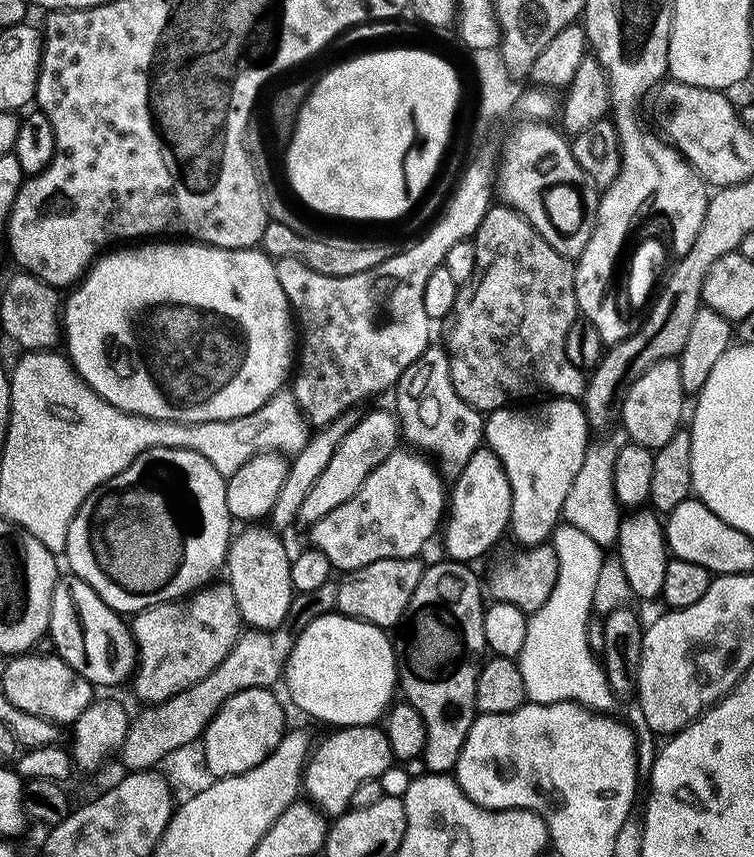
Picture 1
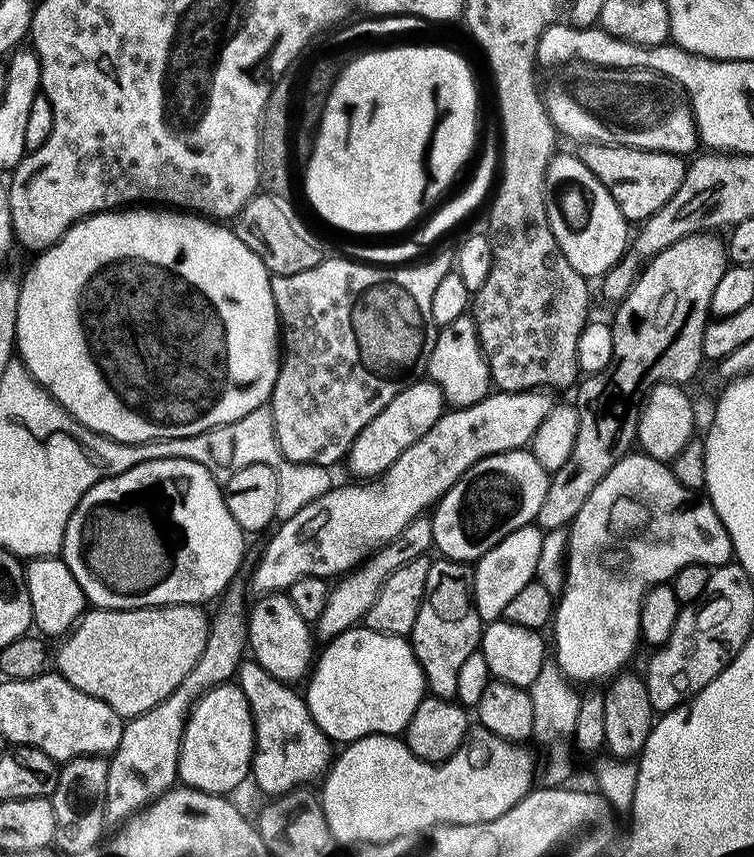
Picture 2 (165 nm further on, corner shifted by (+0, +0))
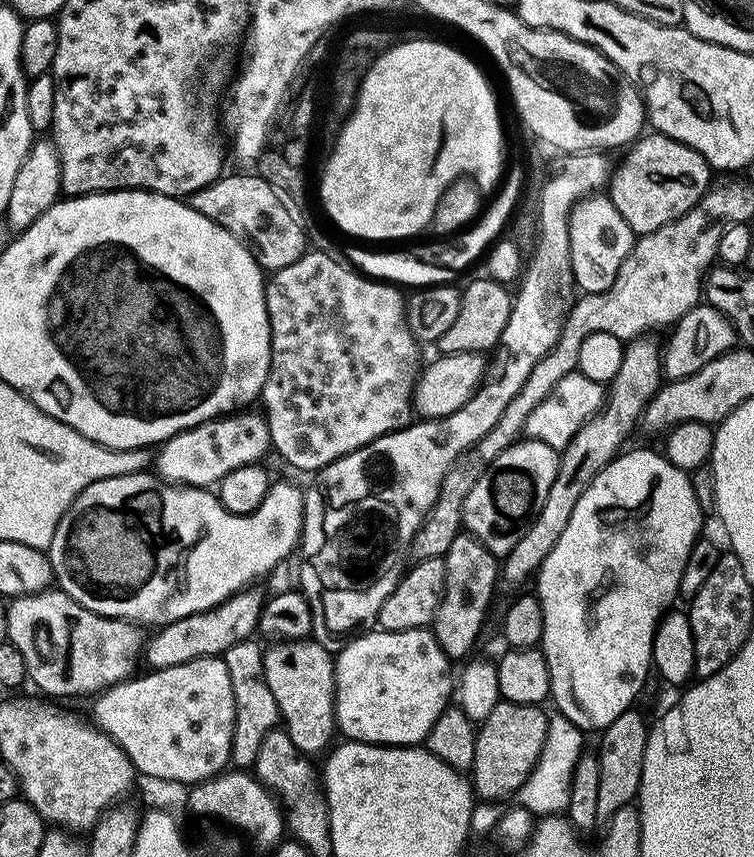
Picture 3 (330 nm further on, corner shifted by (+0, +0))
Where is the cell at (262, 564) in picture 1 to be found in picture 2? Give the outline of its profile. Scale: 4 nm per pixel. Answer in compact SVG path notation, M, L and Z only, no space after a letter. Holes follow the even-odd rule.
M270 592L259 597L256 605L246 612L248 619L247 651L251 659L257 660L274 678L284 684L295 685L296 680L303 681L309 675L314 664L312 640L314 632L310 624L298 614L297 607L284 592Z

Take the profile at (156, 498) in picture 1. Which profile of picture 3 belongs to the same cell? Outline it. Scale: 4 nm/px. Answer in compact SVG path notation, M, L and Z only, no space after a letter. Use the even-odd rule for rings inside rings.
M151 471L135 472L125 476L115 476L94 482L82 490L82 494L66 510L66 514L58 522L54 530L52 545L46 550L48 560L52 563L52 574L59 591L67 594L71 600L77 600L86 610L97 612L99 616L113 616L119 620L131 620L141 626L163 626L178 618L186 618L190 614L198 614L218 606L222 601L230 599L236 592L245 591L255 576L264 576L272 572L288 555L297 551L300 533L304 530L304 494L300 486L288 480L280 480L271 485L261 504L252 513L231 513L224 508L219 495L208 488L189 488L186 484L170 484L160 479Z

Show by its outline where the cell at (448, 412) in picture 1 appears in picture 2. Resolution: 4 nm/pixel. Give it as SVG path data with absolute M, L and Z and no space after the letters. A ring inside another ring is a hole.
M471 314L454 318L454 322L438 329L434 350L430 350L426 376L433 384L440 387L445 405L452 408L474 406L474 402L486 398L493 391L494 385L488 369L488 360L480 345L478 326Z

